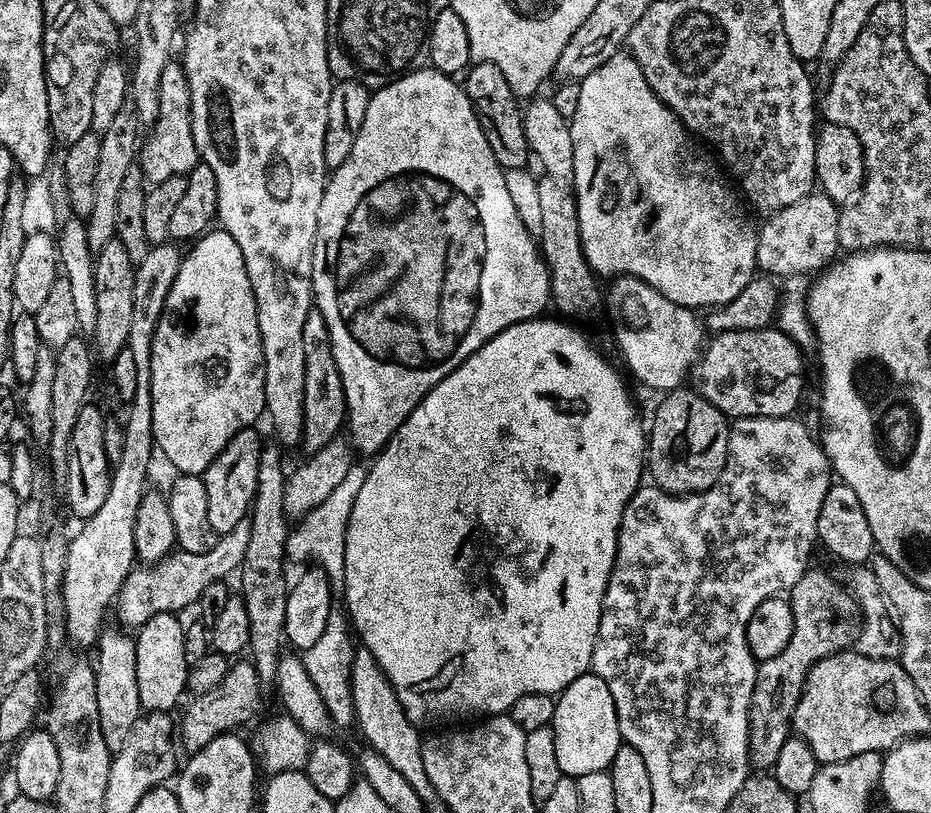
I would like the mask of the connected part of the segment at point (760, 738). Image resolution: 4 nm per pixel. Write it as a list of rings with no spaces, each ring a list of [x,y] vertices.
[[[815,566],[809,567],[798,578],[790,593],[790,603],[794,614],[794,634],[790,634],[790,642],[782,649],[782,654],[774,654],[774,658],[759,661],[754,682],[754,694],[750,698],[750,718],[748,719],[748,759],[751,767],[756,770],[771,769],[778,758],[778,750],[782,750],[782,742],[786,742],[792,726],[792,715],[798,706],[798,698],[804,689],[810,670],[822,658],[843,652],[855,645],[860,635],[861,614],[856,600],[843,583],[840,584],[828,572]]]

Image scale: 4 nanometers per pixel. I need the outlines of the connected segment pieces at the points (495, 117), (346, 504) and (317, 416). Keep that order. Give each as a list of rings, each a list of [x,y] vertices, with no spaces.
[[[477,60],[467,69],[464,78],[464,93],[470,98],[474,114],[486,134],[486,142],[490,142],[490,150],[494,150],[494,158],[500,163],[500,167],[505,170],[529,167],[530,153],[526,142],[522,104],[514,90],[510,90],[510,82],[506,82],[502,70],[498,70],[494,62]]]
[[[360,462],[353,463],[350,474],[346,474],[346,478],[342,478],[341,484],[327,496],[326,502],[322,502],[322,506],[314,506],[314,510],[310,510],[310,514],[306,514],[299,521],[300,524],[295,525],[294,539],[291,541],[290,548],[300,560],[312,560],[308,562],[317,562],[319,567],[328,576],[329,581],[333,585],[340,586],[344,583],[344,555],[346,554],[346,526],[350,522],[350,510],[354,510],[354,498],[358,498],[358,490],[362,490],[362,482],[366,482],[366,474],[369,465]]]
[[[311,311],[306,314],[306,323],[302,325],[302,350],[306,353],[306,390],[304,391],[304,438],[302,441],[302,448],[305,448],[305,453],[311,454],[322,450],[322,446],[326,446],[326,442],[330,442],[335,436],[341,435],[342,429],[346,424],[346,413],[348,407],[346,406],[346,394],[342,386],[342,374],[338,374],[338,362],[334,362],[334,350],[330,342],[330,330],[326,326],[326,318],[322,318],[322,314],[318,311]]]

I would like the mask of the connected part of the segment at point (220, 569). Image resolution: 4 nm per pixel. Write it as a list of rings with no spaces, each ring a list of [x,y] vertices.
[[[244,519],[234,526],[234,530],[219,533],[216,545],[206,554],[190,554],[173,550],[162,560],[155,561],[154,566],[136,566],[122,582],[120,592],[114,601],[114,614],[121,620],[119,623],[128,630],[139,630],[154,614],[159,612],[183,613],[183,608],[195,605],[200,599],[202,590],[210,582],[224,580],[235,573],[240,563],[246,558],[246,545],[250,543],[250,522]]]

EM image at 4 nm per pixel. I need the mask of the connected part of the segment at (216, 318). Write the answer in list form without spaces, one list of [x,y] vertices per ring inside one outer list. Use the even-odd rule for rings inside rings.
[[[209,230],[199,237],[191,245],[192,248],[189,252],[183,255],[180,261],[180,269],[178,270],[178,278],[174,278],[174,286],[170,286],[170,294],[166,296],[166,306],[162,310],[162,318],[158,322],[158,330],[154,330],[154,346],[152,347],[152,353],[150,354],[150,390],[152,391],[153,400],[153,438],[155,440],[155,447],[158,449],[159,455],[164,455],[170,463],[176,467],[177,473],[185,476],[199,476],[205,472],[210,466],[210,462],[214,462],[214,458],[218,458],[218,454],[226,446],[226,442],[230,442],[230,438],[234,438],[234,434],[238,434],[243,428],[251,428],[257,422],[256,419],[259,416],[265,415],[264,410],[264,347],[262,346],[262,338],[260,337],[260,331],[258,330],[258,313],[256,313],[256,299],[254,298],[254,290],[250,286],[250,278],[246,274],[246,262],[242,258],[242,250],[238,250],[238,242],[234,242],[234,238],[230,238],[230,234],[223,230]]]

